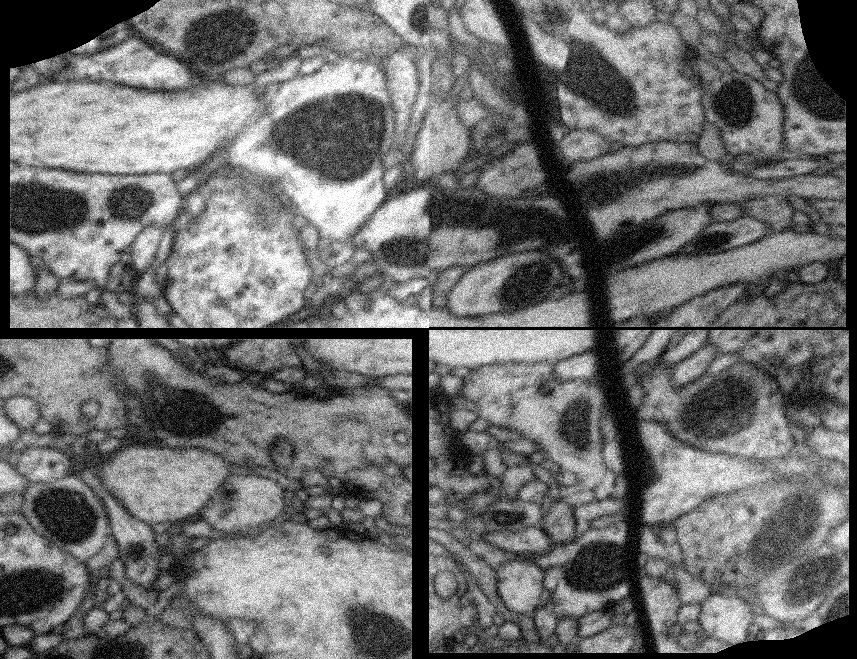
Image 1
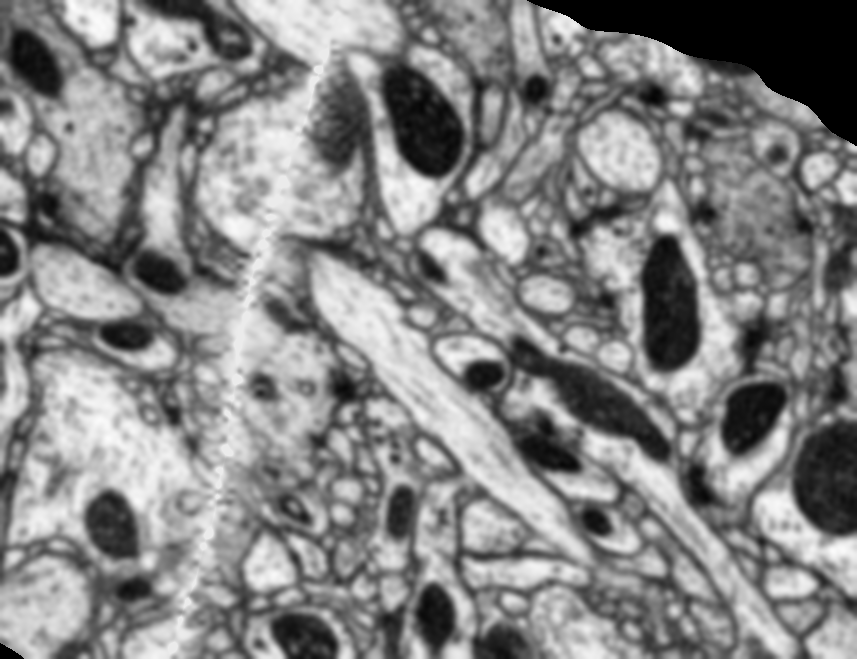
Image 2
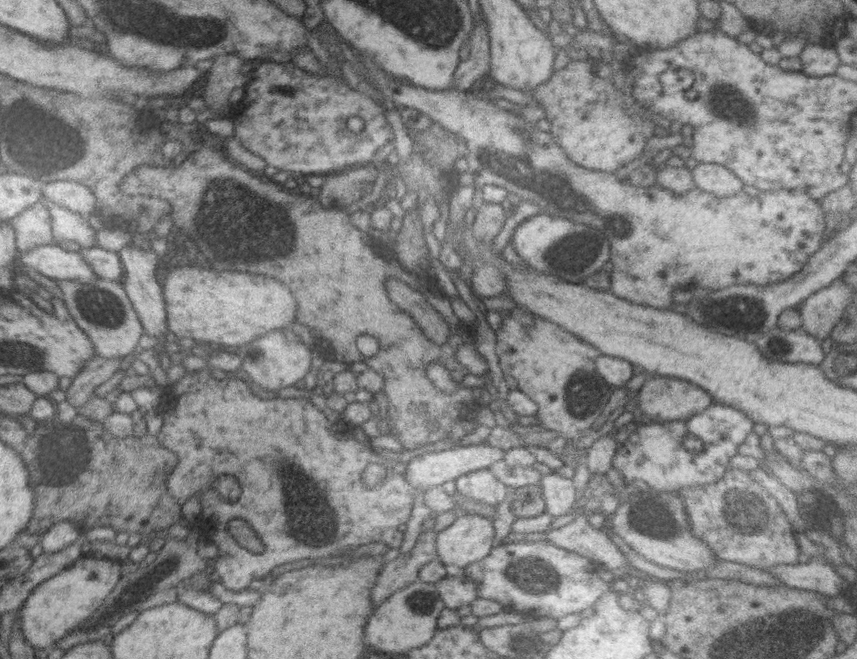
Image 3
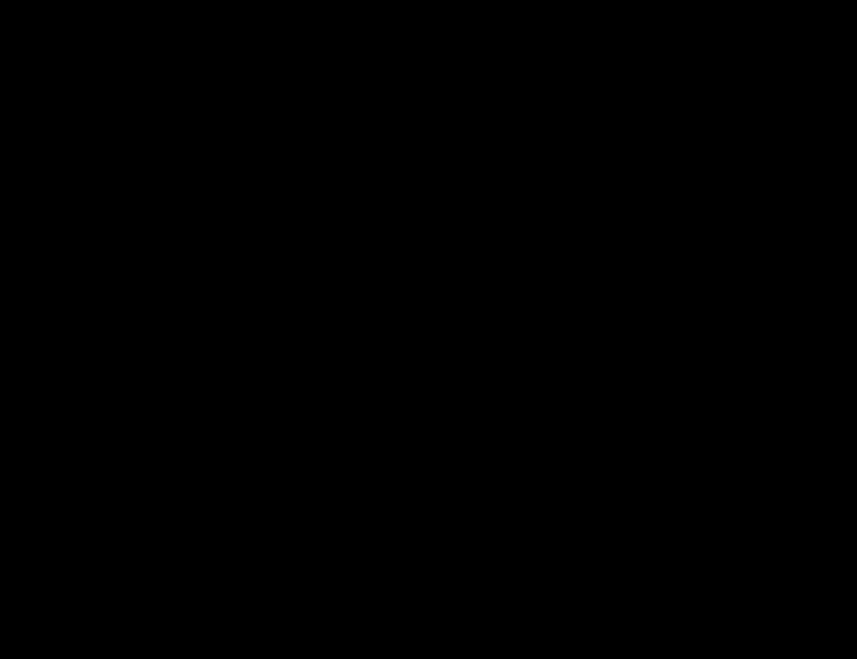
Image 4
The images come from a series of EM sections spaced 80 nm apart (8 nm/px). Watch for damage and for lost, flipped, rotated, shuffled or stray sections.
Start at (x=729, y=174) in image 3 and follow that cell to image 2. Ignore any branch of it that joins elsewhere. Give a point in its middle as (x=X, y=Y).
(x=615, y=356)

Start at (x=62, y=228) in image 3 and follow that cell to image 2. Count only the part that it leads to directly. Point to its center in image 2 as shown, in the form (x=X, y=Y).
(x=11, y=117)

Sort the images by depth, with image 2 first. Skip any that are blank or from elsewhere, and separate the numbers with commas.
2, 1, 3

